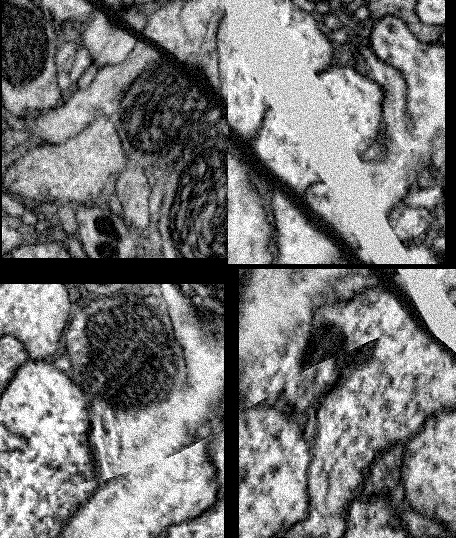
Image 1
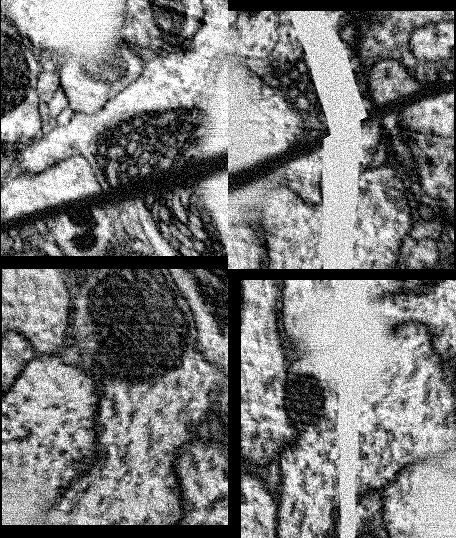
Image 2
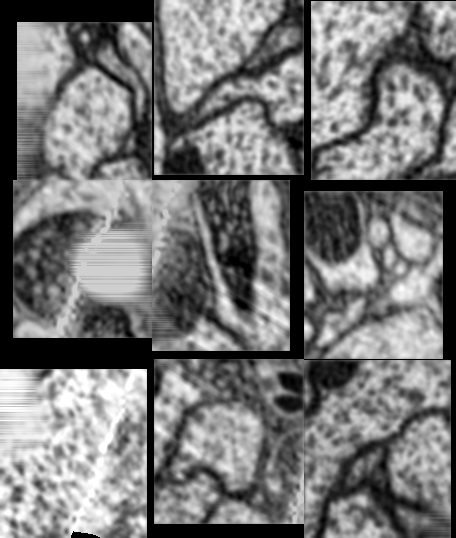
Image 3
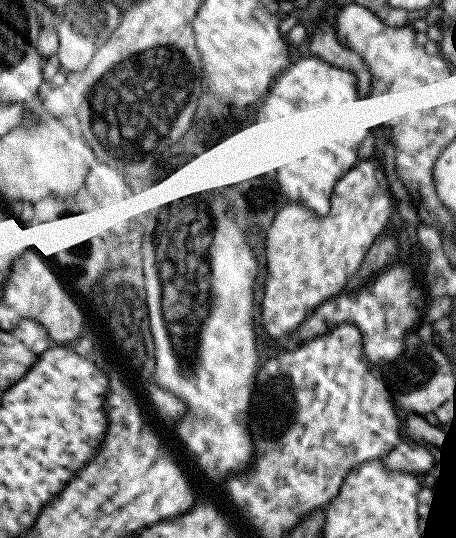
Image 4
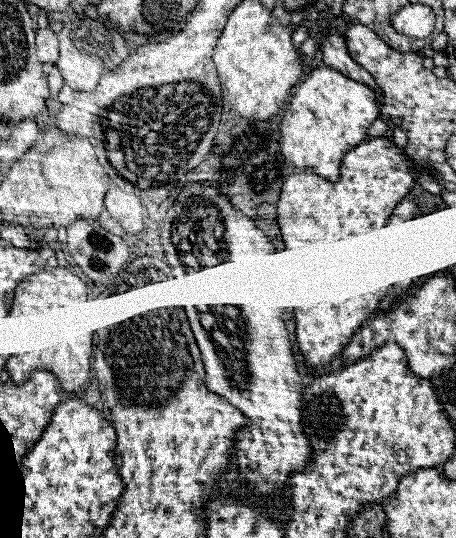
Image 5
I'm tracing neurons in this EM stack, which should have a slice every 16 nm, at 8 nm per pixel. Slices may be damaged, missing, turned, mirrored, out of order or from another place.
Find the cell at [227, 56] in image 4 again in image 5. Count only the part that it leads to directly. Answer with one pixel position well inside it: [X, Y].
[255, 55]

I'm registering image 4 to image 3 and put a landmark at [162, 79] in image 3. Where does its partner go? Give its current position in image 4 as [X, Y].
[262, 304]

